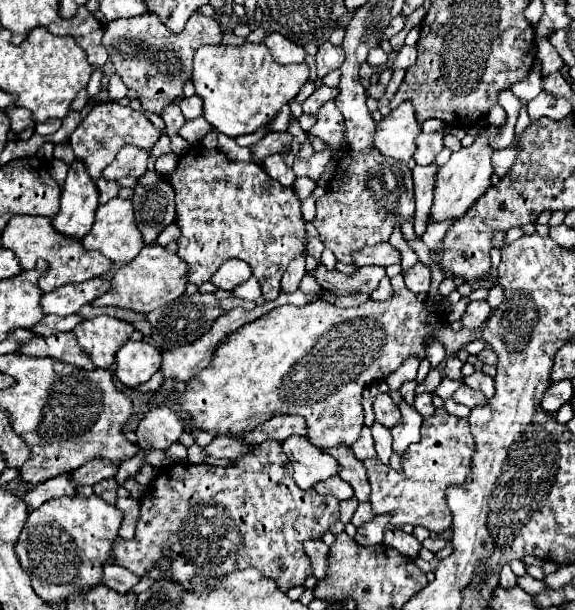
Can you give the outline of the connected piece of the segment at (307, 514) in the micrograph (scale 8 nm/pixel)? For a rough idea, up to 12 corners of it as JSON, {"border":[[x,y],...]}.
{"border":[[281,443],[227,467],[173,463],[151,481],[133,541],[143,575],[255,567],[281,591],[313,573],[303,543],[339,501],[303,491]]}

